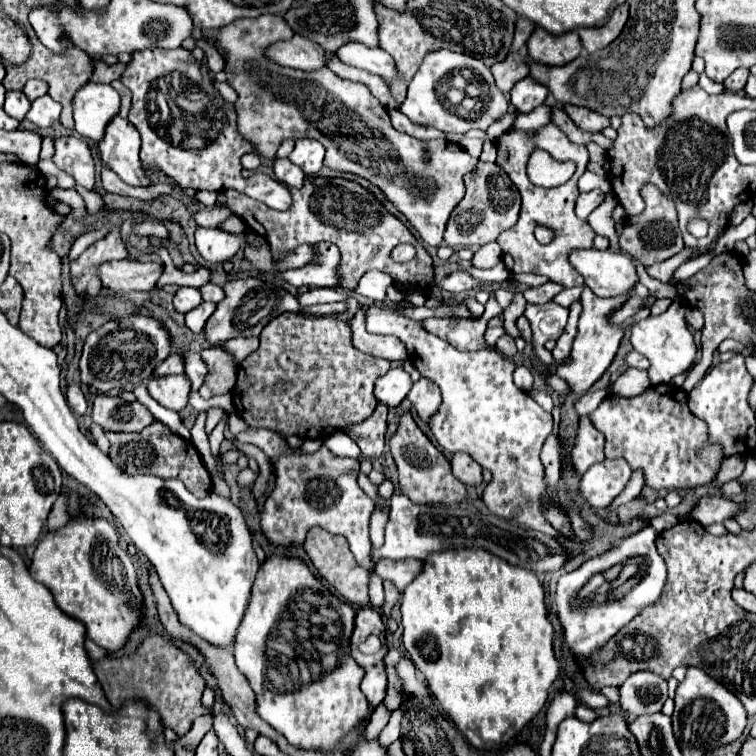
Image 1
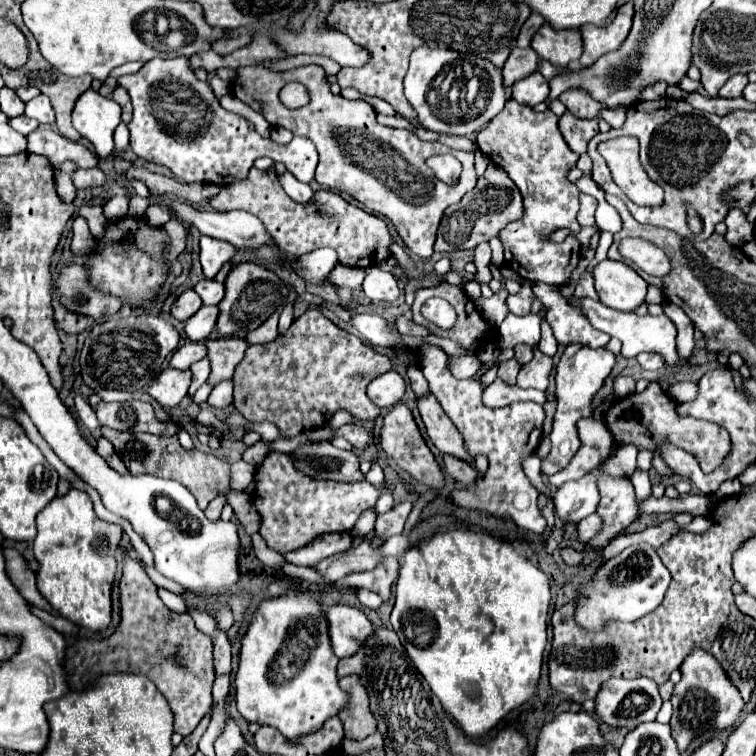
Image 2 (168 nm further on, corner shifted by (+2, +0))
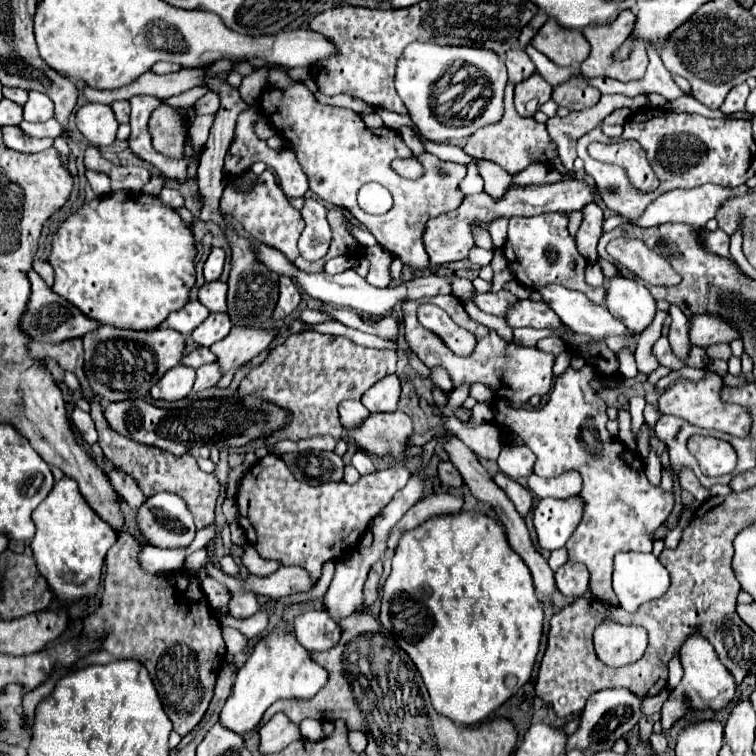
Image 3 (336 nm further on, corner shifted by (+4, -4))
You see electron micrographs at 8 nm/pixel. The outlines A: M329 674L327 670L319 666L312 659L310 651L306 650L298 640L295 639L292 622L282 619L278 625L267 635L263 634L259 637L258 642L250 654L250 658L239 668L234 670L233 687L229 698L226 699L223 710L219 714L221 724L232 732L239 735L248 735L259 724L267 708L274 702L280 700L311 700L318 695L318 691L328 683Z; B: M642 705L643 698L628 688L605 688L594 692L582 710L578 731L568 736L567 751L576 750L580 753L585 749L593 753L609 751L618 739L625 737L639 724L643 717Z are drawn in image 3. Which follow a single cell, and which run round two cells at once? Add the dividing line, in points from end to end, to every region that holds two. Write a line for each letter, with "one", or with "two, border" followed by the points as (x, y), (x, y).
A: one
B: one

